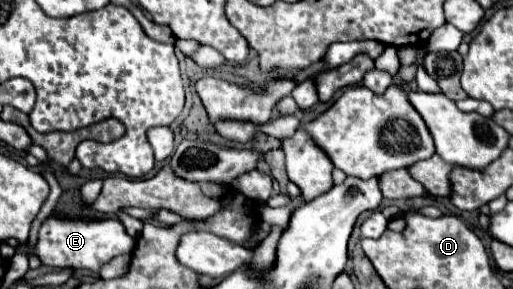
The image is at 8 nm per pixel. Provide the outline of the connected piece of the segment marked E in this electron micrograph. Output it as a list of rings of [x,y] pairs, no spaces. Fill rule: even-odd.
[[[45,219],[45,223],[39,229],[39,237],[35,243],[35,253],[39,259],[53,267],[71,267],[71,269],[91,269],[93,273],[99,273],[99,269],[109,263],[117,255],[127,255],[135,249],[135,239],[125,231],[123,223],[119,219],[101,219],[101,221],[81,221],[81,219]]]

